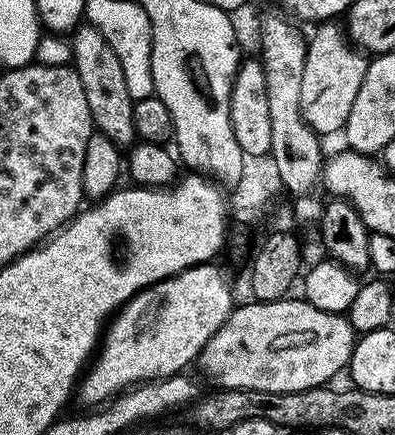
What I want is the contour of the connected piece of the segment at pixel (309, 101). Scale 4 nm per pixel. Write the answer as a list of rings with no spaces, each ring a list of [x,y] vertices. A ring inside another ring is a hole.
[[[333,20],[322,22],[307,38],[309,51],[307,64],[303,64],[301,111],[303,120],[307,120],[309,127],[319,136],[340,135],[344,131],[351,104],[355,104],[359,84],[363,84],[363,76],[369,67],[366,55],[351,45],[348,33],[337,25]]]

